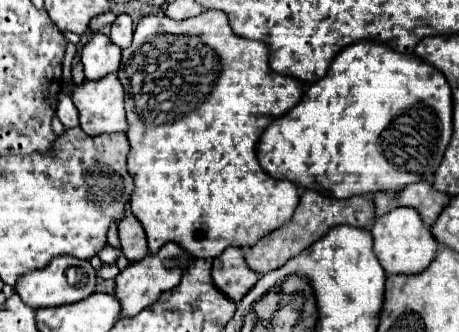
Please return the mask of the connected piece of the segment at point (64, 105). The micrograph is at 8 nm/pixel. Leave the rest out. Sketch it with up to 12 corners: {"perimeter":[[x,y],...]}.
{"perimeter":[[58,95],[56,115],[64,127],[78,125],[70,95]]}

